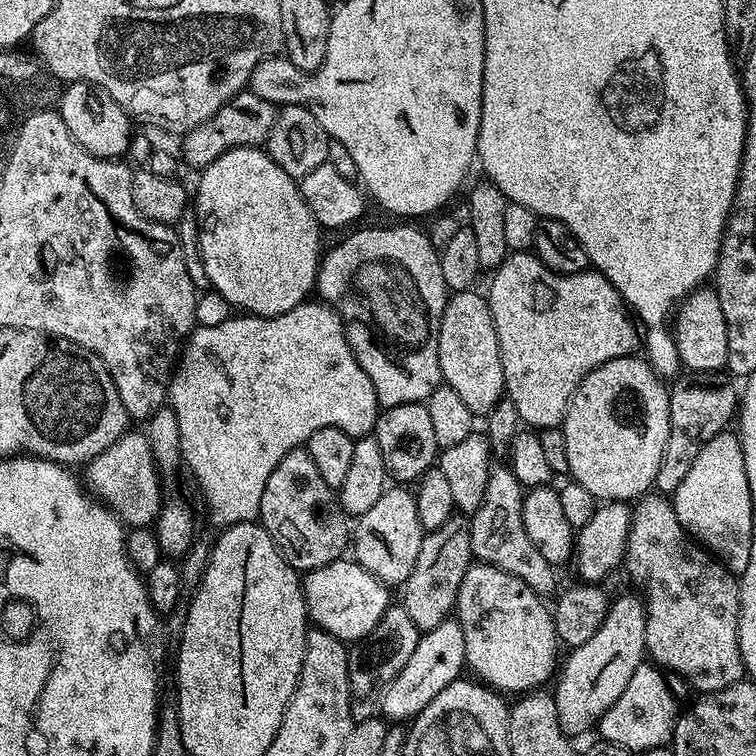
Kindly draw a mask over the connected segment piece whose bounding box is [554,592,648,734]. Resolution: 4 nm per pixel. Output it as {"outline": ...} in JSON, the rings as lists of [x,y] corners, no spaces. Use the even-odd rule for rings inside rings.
{"outline":[[[628,592],[617,600],[615,597],[609,603],[606,618],[602,618],[602,626],[598,626],[595,634],[587,642],[582,642],[582,646],[567,653],[568,661],[565,664],[563,661],[554,689],[558,718],[564,732],[575,734],[588,732],[591,728],[593,731],[603,715],[622,696],[638,666],[645,663],[644,639],[647,621],[648,611],[644,609],[643,595],[636,593],[635,596]]]}

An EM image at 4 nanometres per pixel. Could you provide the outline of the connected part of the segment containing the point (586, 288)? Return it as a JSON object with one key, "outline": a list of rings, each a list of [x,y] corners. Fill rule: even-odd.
{"outline":[[[509,251],[508,257],[494,269],[491,276],[492,285],[489,286],[488,292],[486,291],[486,299],[490,306],[490,314],[494,318],[494,330],[498,334],[498,346],[502,354],[502,370],[504,371],[504,391],[506,393],[506,399],[510,402],[514,402],[514,407],[517,408],[521,421],[523,421],[529,429],[543,430],[545,428],[561,427],[564,423],[564,415],[568,409],[570,398],[578,390],[582,378],[586,378],[586,374],[590,374],[590,370],[594,370],[598,366],[602,366],[614,358],[631,356],[637,351],[637,321],[634,319],[633,313],[630,311],[628,305],[624,303],[624,299],[618,294],[618,290],[614,290],[612,283],[608,281],[604,275],[595,270],[562,276],[559,272],[550,270],[545,266],[531,251]]]}

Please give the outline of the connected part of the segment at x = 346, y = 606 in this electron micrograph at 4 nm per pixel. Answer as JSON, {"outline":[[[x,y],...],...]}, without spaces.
{"outline":[[[341,558],[303,573],[302,583],[309,621],[345,642],[355,642],[370,634],[390,607],[389,585],[383,584],[352,558]]]}

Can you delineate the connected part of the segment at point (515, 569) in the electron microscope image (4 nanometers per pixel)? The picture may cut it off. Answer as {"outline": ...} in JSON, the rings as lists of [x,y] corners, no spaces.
{"outline":[[[494,466],[488,471],[482,506],[478,506],[478,510],[471,513],[472,555],[479,563],[493,564],[514,574],[514,578],[522,578],[522,582],[526,582],[526,586],[530,586],[530,590],[534,590],[542,598],[548,598],[548,595],[551,597],[557,591],[557,569],[550,562],[546,562],[546,558],[542,558],[534,542],[530,542],[530,537],[526,535],[526,526],[522,526],[525,489],[518,482],[518,478],[514,478],[511,467],[503,467]]]}

